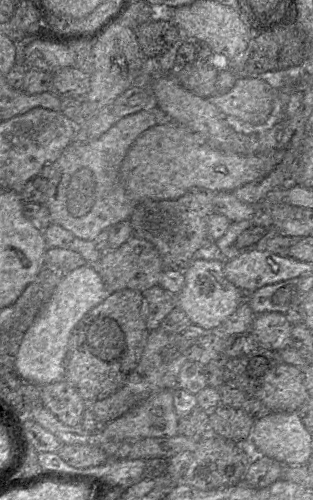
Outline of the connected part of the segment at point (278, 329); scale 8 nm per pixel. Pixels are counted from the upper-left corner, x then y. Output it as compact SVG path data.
M265 312L255 314L251 333L259 346L280 352L291 345L292 326L285 314Z

